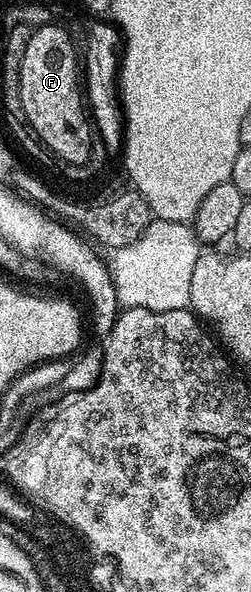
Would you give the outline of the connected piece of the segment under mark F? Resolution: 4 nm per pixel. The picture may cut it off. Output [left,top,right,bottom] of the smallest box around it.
[19,24,92,168]

